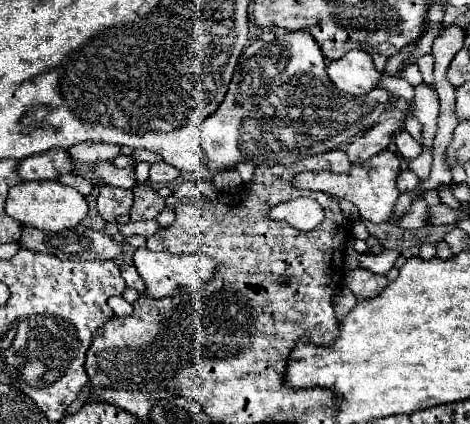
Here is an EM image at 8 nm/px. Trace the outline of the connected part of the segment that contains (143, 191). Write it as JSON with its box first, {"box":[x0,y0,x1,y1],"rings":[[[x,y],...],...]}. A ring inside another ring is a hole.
{"box":[118,184,164,224],"rings":[[[138,184],[134,186],[134,206],[130,214],[124,214],[118,218],[118,224],[128,224],[128,222],[138,222],[138,220],[154,220],[164,208],[164,198],[160,198],[150,186]]]}

